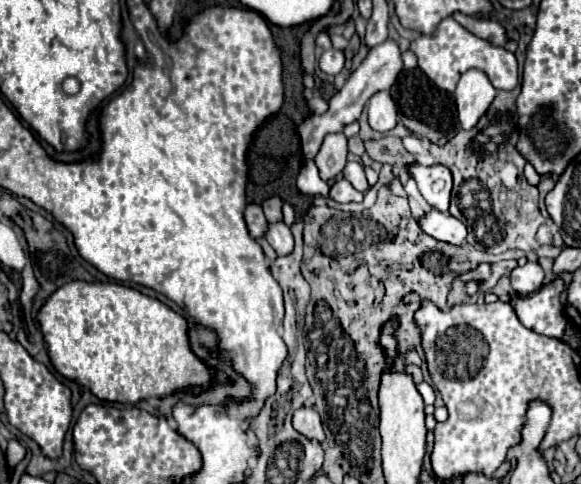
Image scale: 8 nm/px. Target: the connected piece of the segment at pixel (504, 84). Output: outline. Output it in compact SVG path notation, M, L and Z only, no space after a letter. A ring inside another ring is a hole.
M446 18L438 24L436 34L430 36L420 36L410 44L410 50L416 54L418 58L418 68L432 80L442 91L453 93L458 78L470 70L470 68L480 68L482 72L486 72L486 76L490 78L490 82L494 84L494 88L498 90L512 90L518 84L518 64L516 64L516 56L512 52L508 52L506 48L494 48L490 42L474 36L472 32L468 32L466 28L462 28L456 20Z

